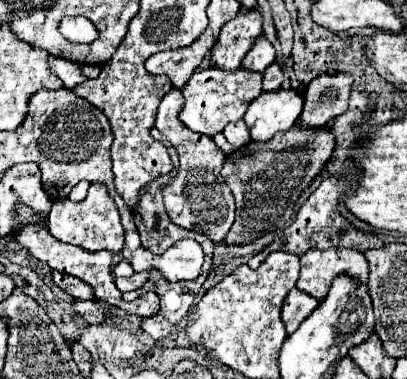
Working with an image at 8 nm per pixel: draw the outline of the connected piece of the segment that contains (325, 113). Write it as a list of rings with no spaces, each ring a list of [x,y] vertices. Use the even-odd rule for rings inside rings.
[[[319,76],[305,90],[305,104],[299,116],[299,126],[303,128],[325,128],[339,114],[347,110],[347,100],[351,92],[351,76]]]

